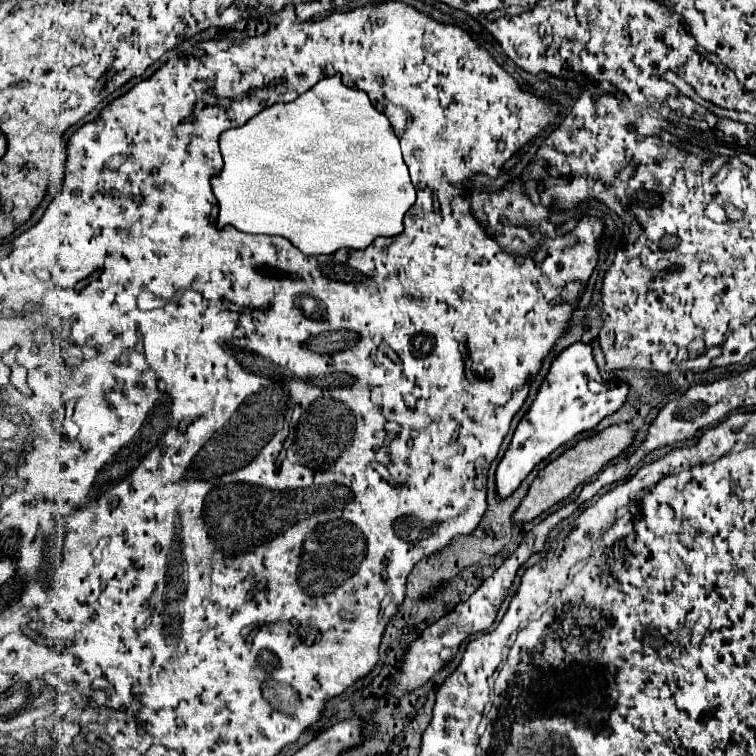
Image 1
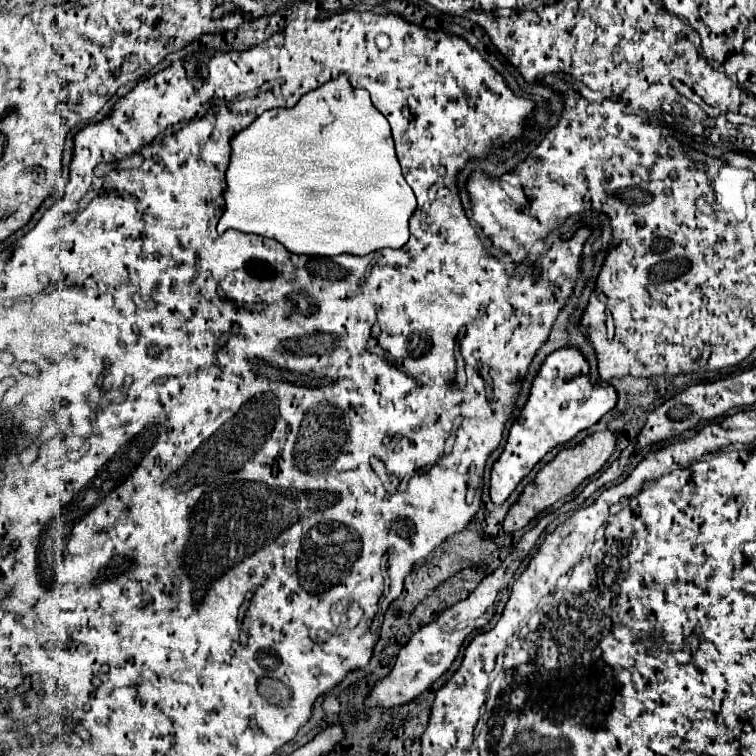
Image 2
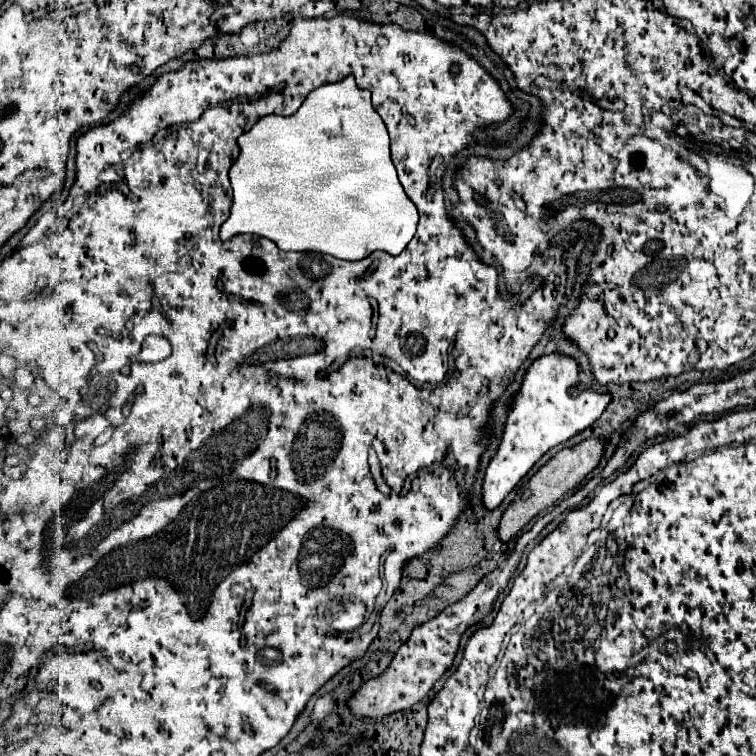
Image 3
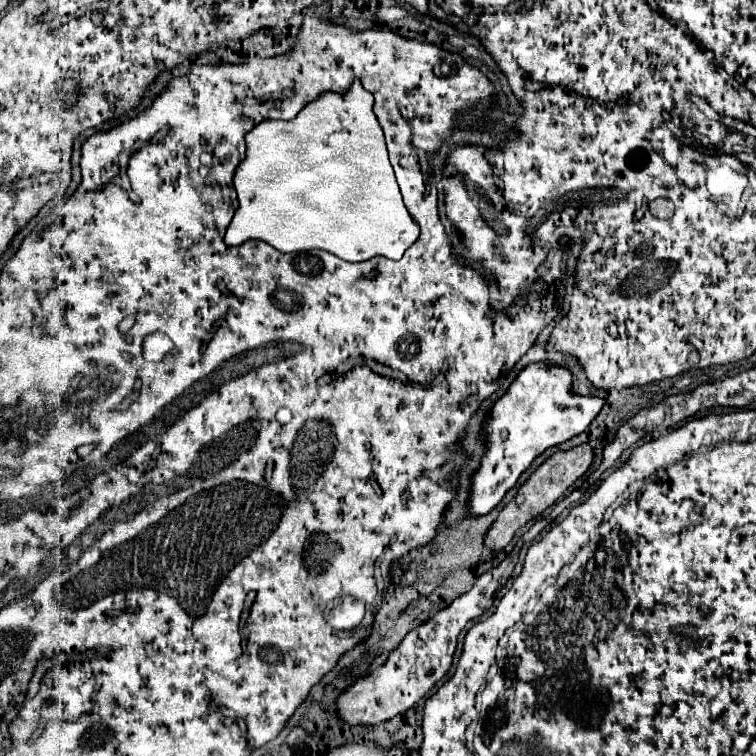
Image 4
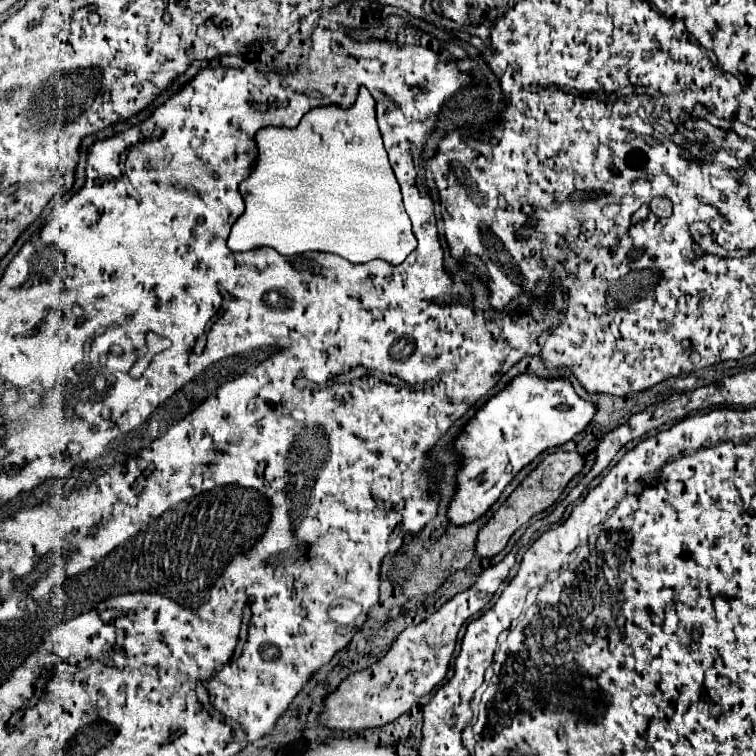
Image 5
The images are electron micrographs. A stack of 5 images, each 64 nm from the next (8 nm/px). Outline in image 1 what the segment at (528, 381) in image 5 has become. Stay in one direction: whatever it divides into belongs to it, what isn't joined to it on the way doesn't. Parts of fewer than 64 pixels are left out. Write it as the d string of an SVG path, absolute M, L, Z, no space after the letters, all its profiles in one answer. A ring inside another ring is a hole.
M576 342L558 354L542 384L542 394L536 396L530 410L520 420L518 428L514 430L512 444L496 468L496 486L500 498L510 496L532 472L532 468L556 448L572 440L576 434L592 430L600 420L622 408L628 398L628 384L608 386L604 392L592 392L588 390L590 380L602 380L590 344Z

